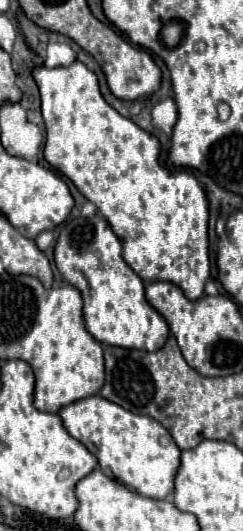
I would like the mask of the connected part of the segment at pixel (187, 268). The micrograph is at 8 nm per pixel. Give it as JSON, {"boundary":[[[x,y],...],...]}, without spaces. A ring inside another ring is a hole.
{"boundary":[[[81,61],[55,69],[39,65],[33,69],[33,77],[41,93],[41,113],[47,125],[45,159],[97,205],[115,235],[121,239],[123,259],[143,281],[171,281],[183,289],[187,299],[199,299],[203,295],[205,281],[211,275],[211,261],[207,235],[209,201],[195,175],[191,171],[181,173],[177,169],[161,167],[159,139],[137,127],[131,119],[119,115],[103,99],[97,75]]]}

